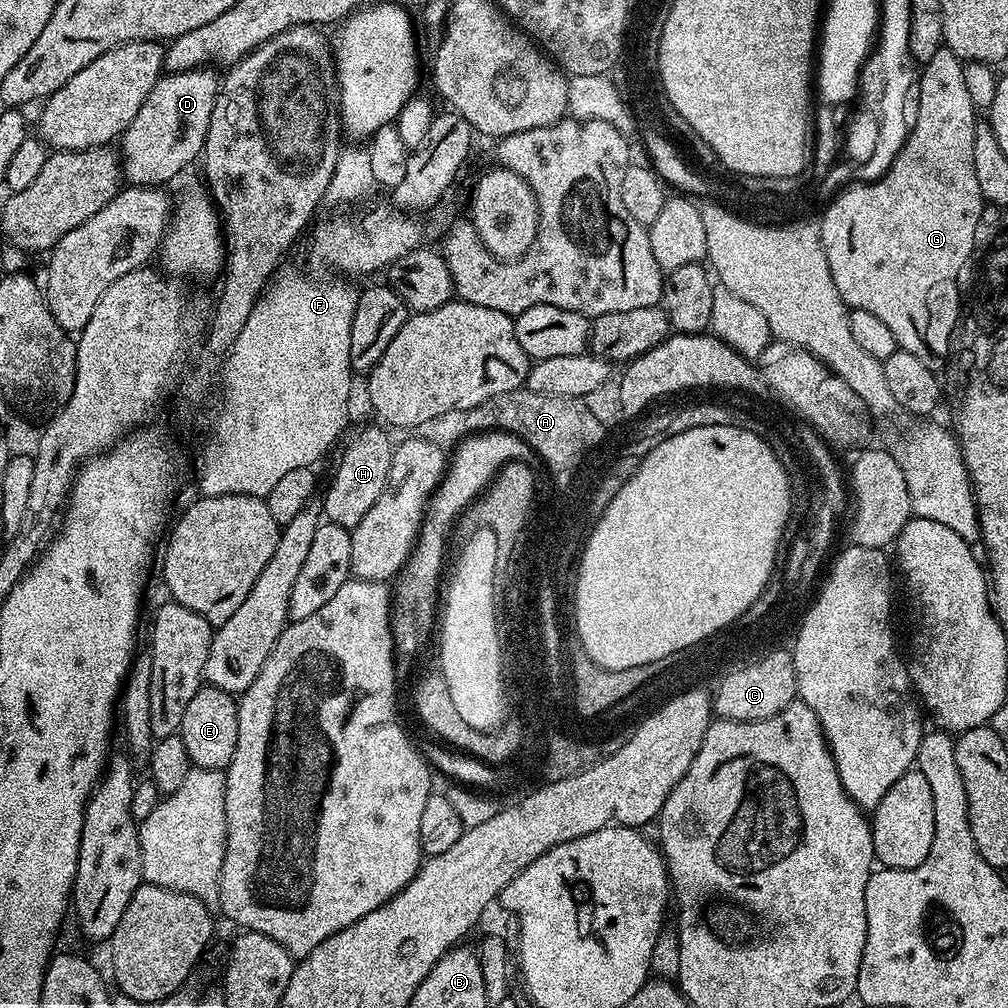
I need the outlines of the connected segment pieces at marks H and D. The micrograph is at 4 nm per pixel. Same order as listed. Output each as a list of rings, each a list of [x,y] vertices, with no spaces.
[[[383,427],[380,428],[360,428],[352,437],[347,437],[348,445],[340,452],[336,473],[324,492],[324,500],[322,499],[322,516],[327,523],[349,530],[356,528],[358,522],[362,522],[362,517],[369,512],[370,506],[378,502],[390,474],[394,447],[394,440],[383,432]]]
[[[205,66],[202,68],[191,68],[185,72],[168,72],[161,75],[160,81],[154,86],[154,90],[150,90],[150,94],[146,98],[146,102],[142,102],[142,110],[138,110],[138,114],[134,114],[134,122],[130,122],[130,126],[124,131],[122,137],[122,176],[129,185],[139,186],[141,188],[154,188],[157,186],[167,185],[167,180],[172,180],[179,174],[183,168],[188,168],[192,163],[201,159],[204,143],[206,142],[206,134],[210,130],[210,114],[214,114],[214,102],[216,101],[216,95],[220,92],[221,81],[218,76],[215,76],[211,67]]]

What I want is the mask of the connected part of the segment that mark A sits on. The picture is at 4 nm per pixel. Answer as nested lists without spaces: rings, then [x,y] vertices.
[[[527,387],[506,394],[494,394],[494,398],[486,398],[486,402],[470,406],[470,410],[450,410],[446,414],[438,414],[438,418],[426,425],[427,439],[445,450],[455,449],[464,437],[479,432],[509,432],[522,438],[522,442],[535,450],[537,457],[548,456],[548,464],[552,464],[556,472],[568,472],[568,468],[580,460],[580,452],[584,452],[584,448],[598,446],[606,435],[604,425],[590,414],[583,399],[547,396],[530,392]]]

